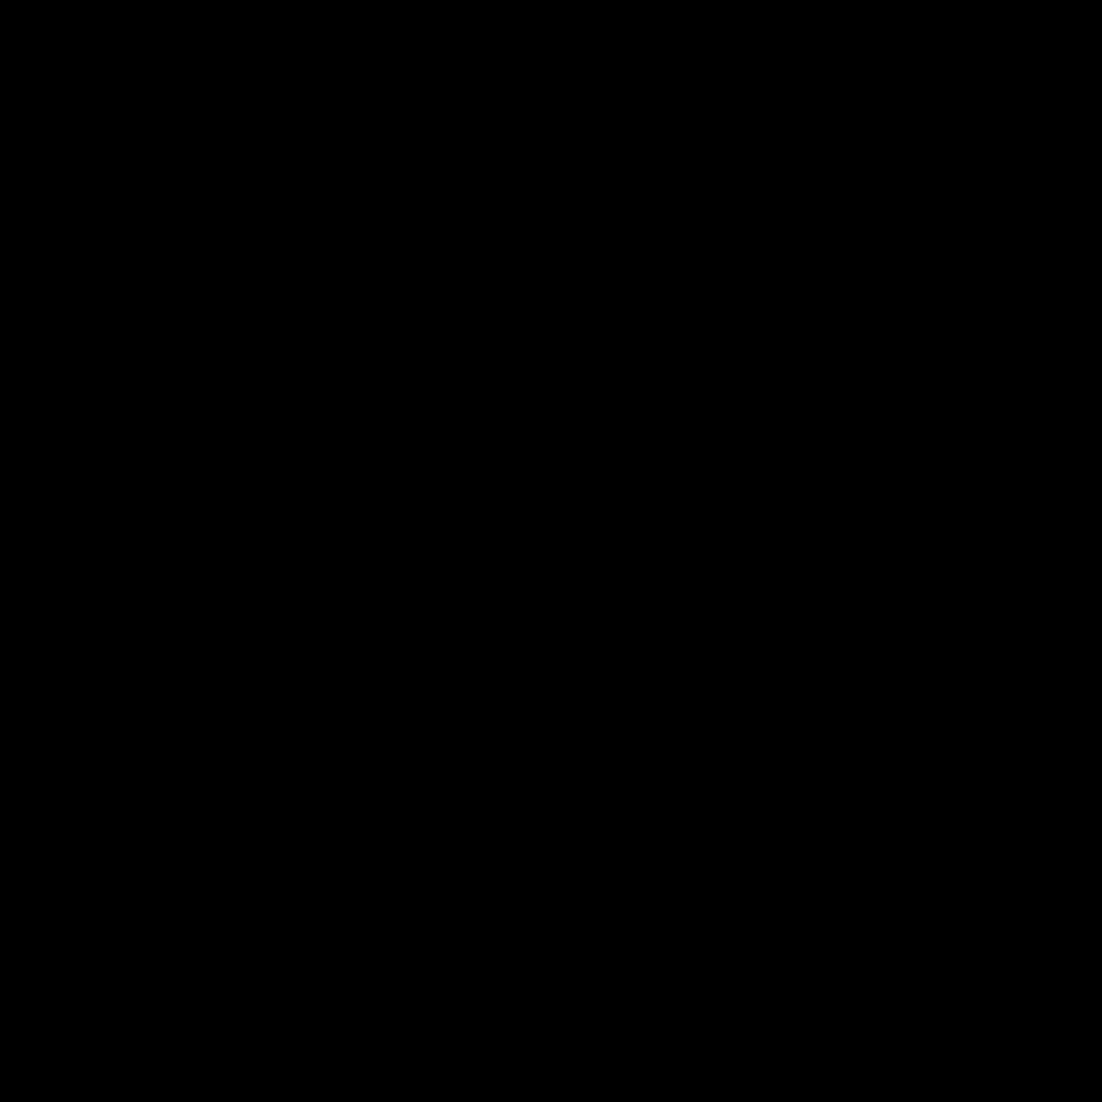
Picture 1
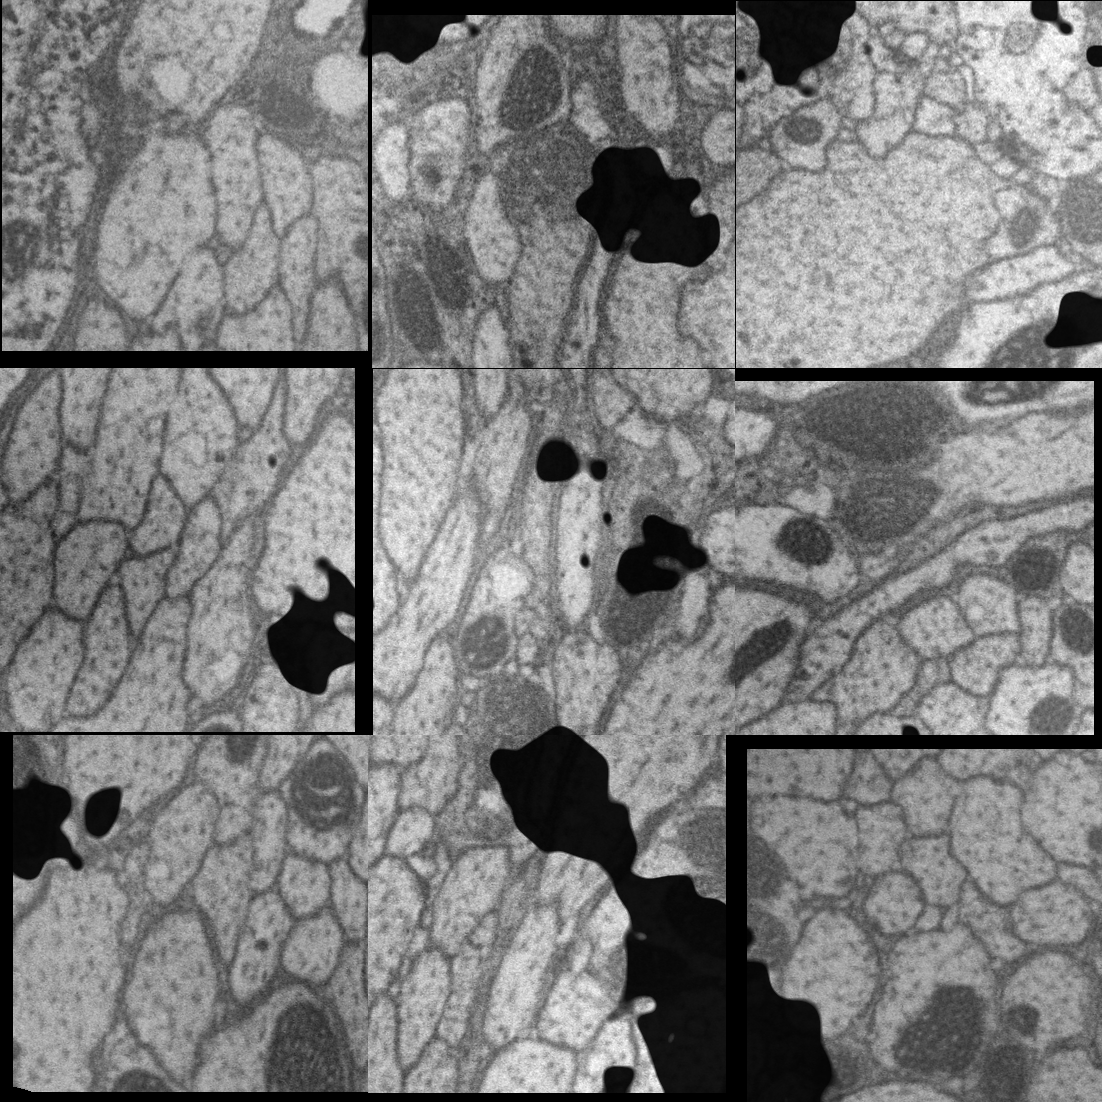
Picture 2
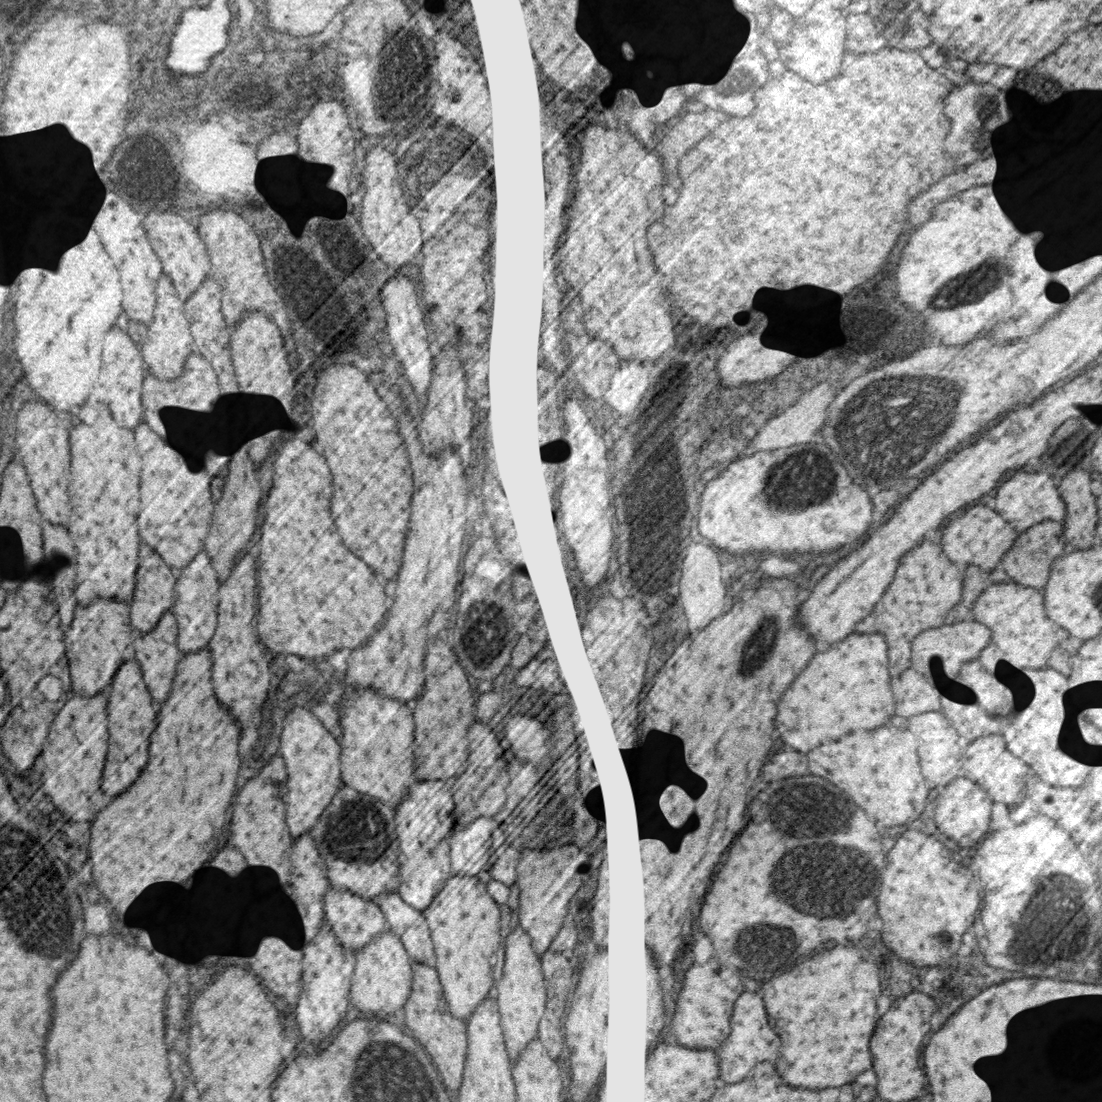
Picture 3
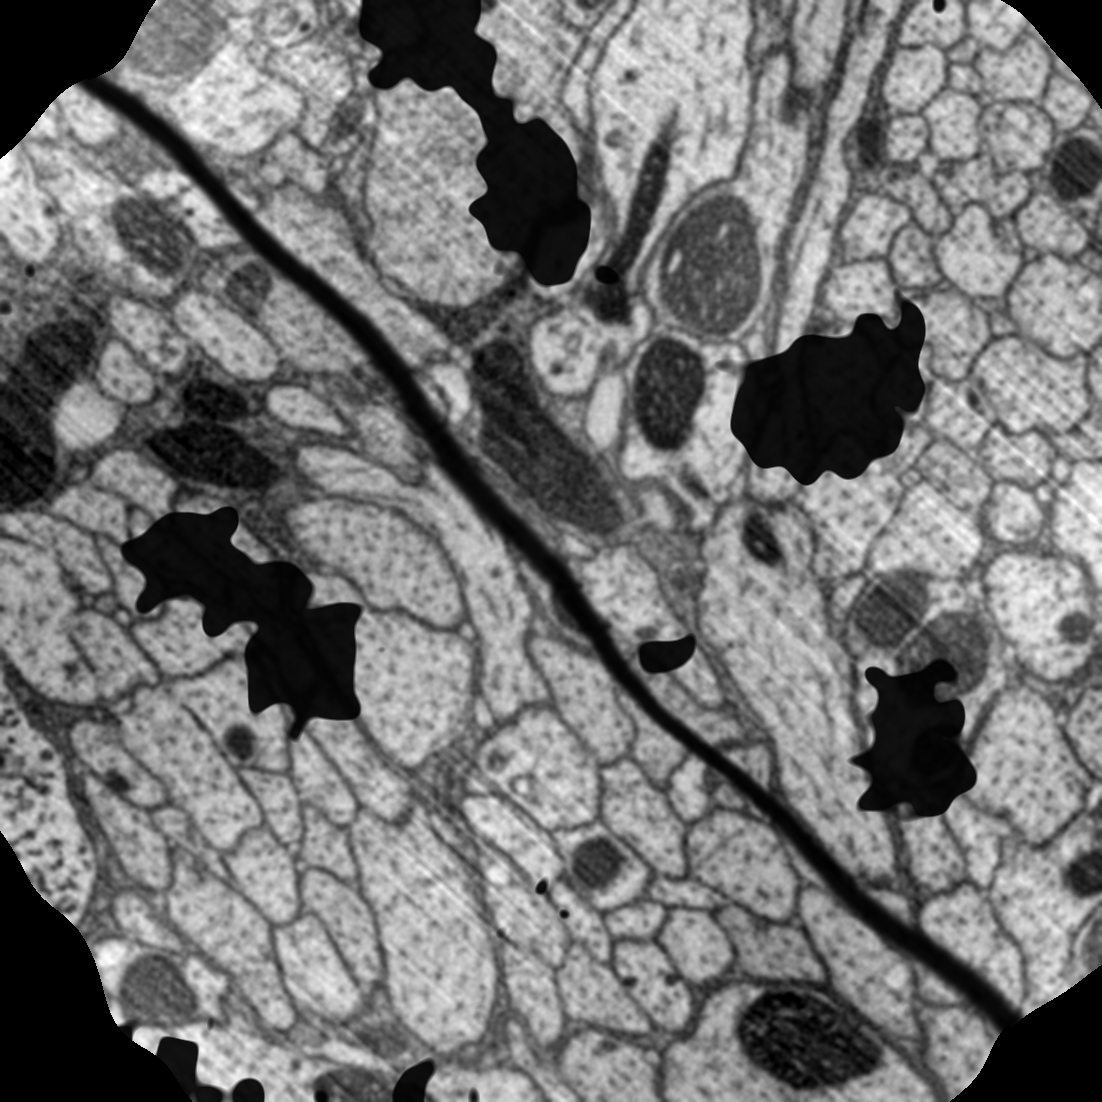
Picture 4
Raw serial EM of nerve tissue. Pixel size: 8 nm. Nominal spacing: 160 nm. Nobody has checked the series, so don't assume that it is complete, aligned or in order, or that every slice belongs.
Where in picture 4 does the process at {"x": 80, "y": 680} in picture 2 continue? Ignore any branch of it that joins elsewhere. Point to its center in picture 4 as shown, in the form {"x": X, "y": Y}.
{"x": 341, "y": 908}

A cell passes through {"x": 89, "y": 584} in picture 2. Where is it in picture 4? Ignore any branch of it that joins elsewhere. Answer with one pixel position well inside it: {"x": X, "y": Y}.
{"x": 266, "y": 873}

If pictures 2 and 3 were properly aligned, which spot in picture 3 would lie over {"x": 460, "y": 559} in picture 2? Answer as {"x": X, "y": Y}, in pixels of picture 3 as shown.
{"x": 438, "y": 580}

